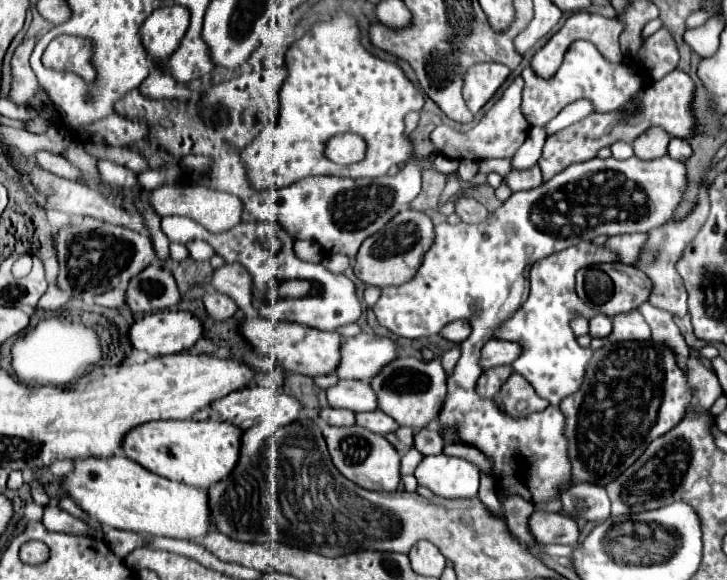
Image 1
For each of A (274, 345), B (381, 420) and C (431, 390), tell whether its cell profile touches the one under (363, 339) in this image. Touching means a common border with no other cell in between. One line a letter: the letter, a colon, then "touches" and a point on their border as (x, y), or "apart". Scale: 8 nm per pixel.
A: touches (340, 355)
B: apart
C: touches (384, 366)

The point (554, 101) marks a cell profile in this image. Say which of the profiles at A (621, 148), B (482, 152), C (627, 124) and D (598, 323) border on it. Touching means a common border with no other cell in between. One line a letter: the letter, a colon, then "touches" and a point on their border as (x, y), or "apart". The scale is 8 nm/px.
A: apart
B: touches (521, 101)
C: touches (610, 111)
D: apart

